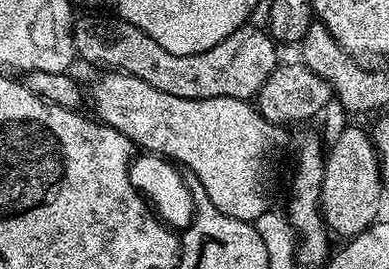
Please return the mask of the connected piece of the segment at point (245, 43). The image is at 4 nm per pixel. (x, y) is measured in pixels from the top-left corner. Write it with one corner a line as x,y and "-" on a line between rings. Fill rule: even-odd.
79,16
74,23
74,51
79,58
91,61
94,65
106,65
107,70
136,75
136,79
144,79
144,83
152,83
156,91
168,91
168,95
180,95
180,99
240,99
250,101
257,98
262,90
262,85
270,79
272,71
280,63
278,57
279,46
265,29
257,29
249,23
242,25
228,39
216,43
216,47
208,47
208,51
200,51
192,55
176,55
164,51
152,35
144,35
140,27
132,27
132,23
123,17
111,16
111,21
106,17

